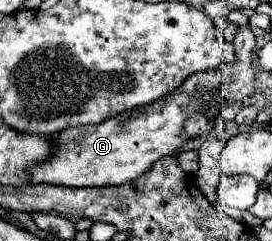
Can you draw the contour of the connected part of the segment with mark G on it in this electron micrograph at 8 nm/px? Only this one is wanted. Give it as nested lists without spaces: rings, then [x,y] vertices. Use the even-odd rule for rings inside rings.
[[[241,26],[233,39],[235,47],[235,62],[223,62],[221,66],[217,66],[215,70],[207,70],[207,72],[197,72],[193,76],[189,76],[181,86],[177,86],[173,92],[169,92],[165,98],[151,102],[149,106],[141,106],[137,110],[125,110],[121,114],[117,114],[117,118],[107,118],[105,122],[97,124],[97,126],[77,126],[77,128],[69,128],[63,130],[57,138],[59,148],[55,152],[55,156],[49,162],[37,164],[31,170],[31,180],[33,184],[39,182],[47,182],[47,184],[59,184],[59,186],[121,186],[123,182],[131,182],[137,180],[141,174],[149,172],[153,168],[153,162],[157,162],[163,156],[173,156],[175,152],[179,152],[179,148],[187,142],[187,134],[185,134],[185,122],[197,112],[205,112],[211,104],[219,104],[219,108],[223,110],[229,104],[235,102],[243,102],[243,98],[251,96],[255,90],[255,36],[251,34],[251,30],[247,26]]]

